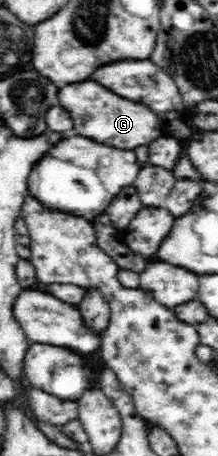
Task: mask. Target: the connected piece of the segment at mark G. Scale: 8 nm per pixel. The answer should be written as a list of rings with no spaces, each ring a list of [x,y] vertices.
[[[95,81],[65,85],[59,91],[59,105],[71,113],[73,125],[77,129],[75,133],[115,149],[134,151],[137,147],[148,145],[166,134],[166,120],[160,118],[153,110],[146,105],[115,95]]]

